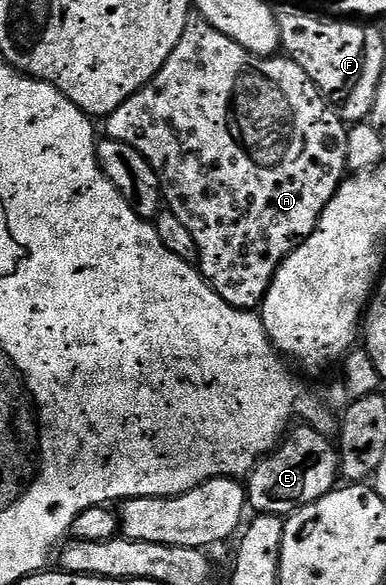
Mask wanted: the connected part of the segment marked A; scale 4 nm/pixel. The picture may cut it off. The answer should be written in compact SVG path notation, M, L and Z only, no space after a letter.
M200 16L190 17L179 44L175 44L175 52L167 56L163 68L159 68L156 76L143 88L139 88L135 96L123 100L123 104L119 104L119 108L115 108L115 112L111 112L104 119L103 126L104 137L131 144L131 148L135 148L135 152L139 152L139 156L143 156L147 164L155 168L164 205L175 216L179 216L179 220L183 220L187 232L191 232L191 237L195 239L201 275L220 298L240 310L256 311L260 307L279 264L300 242L311 236L311 232L315 232L321 213L327 208L347 174L347 123L334 112L319 88L315 88L311 76L307 76L307 72L303 72L303 68L299 68L299 64L295 64L288 56L260 58L259 55L252 54Z

